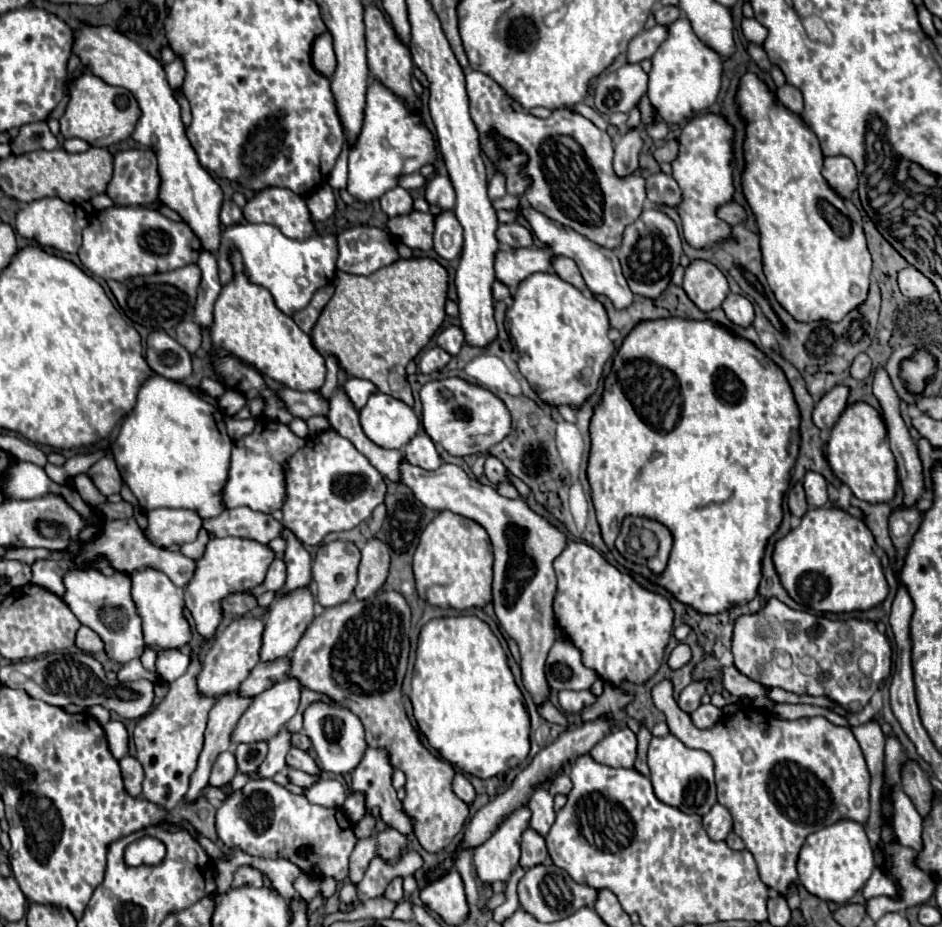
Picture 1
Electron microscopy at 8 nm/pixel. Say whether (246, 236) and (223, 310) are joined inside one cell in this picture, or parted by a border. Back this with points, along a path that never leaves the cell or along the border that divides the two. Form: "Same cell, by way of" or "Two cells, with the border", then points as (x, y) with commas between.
Two cells, with the border (223, 285), (233, 280), (234, 271), (229, 261), (229, 251), (237, 248), (241, 252), (248, 278), (254, 284), (259, 284), (270, 290), (270, 294)

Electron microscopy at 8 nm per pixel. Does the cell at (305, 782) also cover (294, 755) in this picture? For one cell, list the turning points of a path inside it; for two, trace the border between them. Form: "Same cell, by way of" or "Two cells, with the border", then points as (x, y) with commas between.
Two cells, with the border (287, 767), (296, 770), (301, 770), (302, 772), (307, 772), (311, 775), (319, 775)

